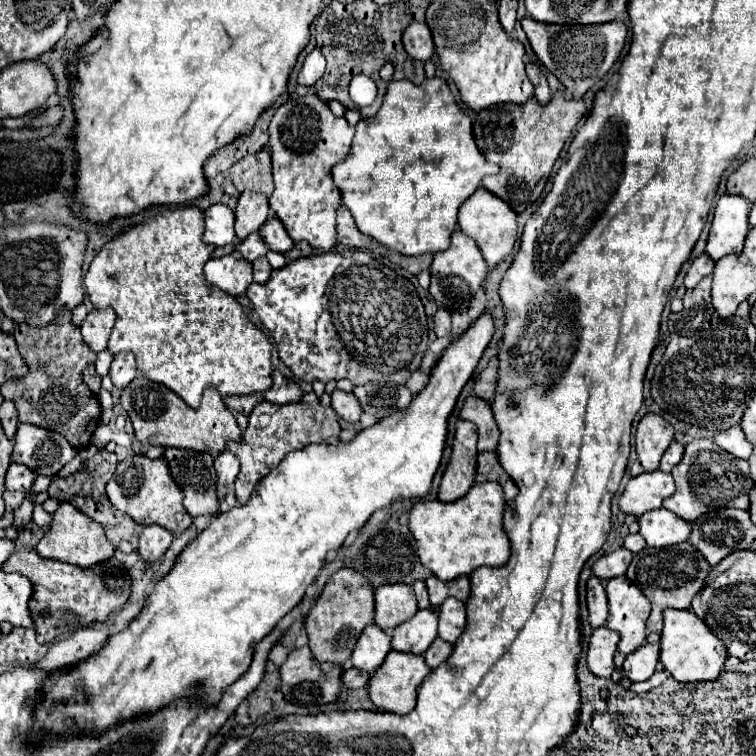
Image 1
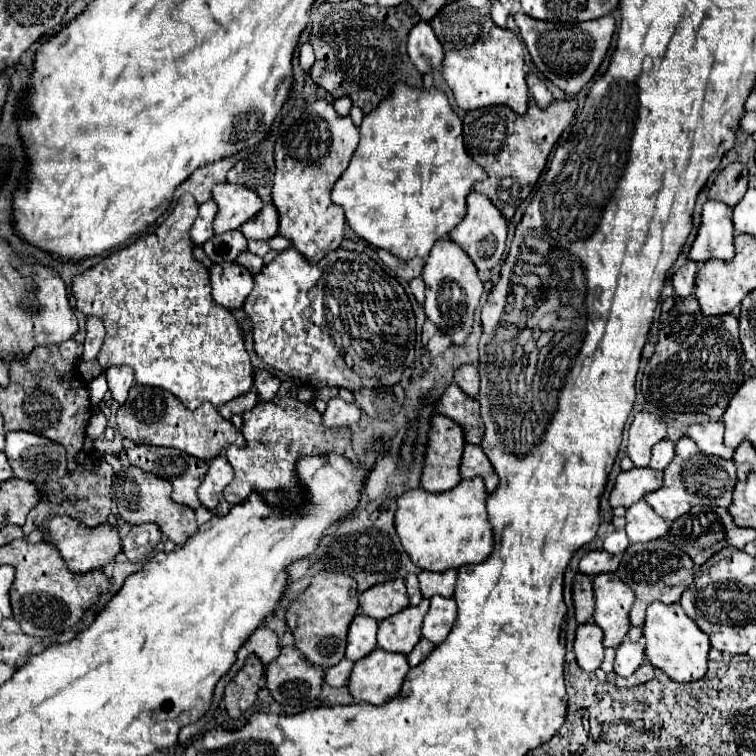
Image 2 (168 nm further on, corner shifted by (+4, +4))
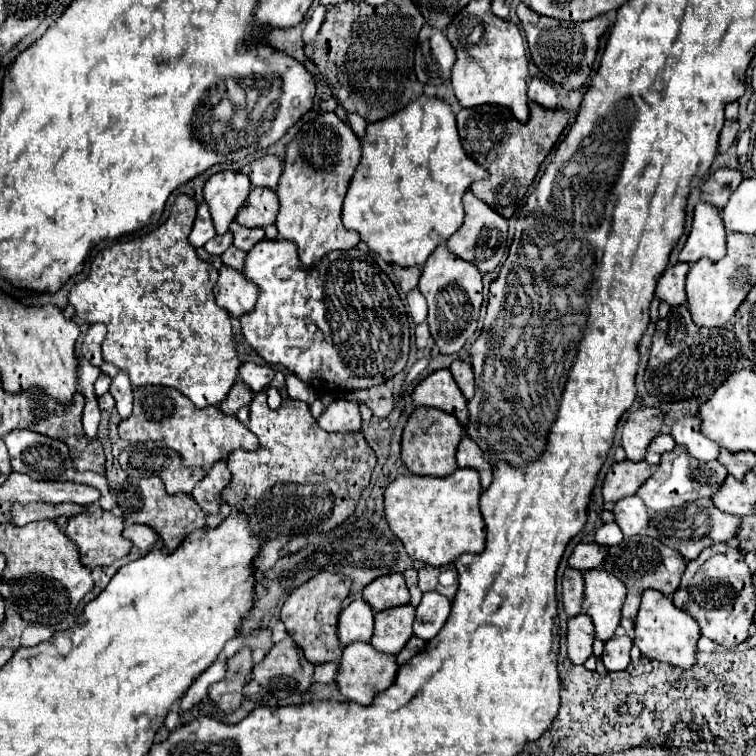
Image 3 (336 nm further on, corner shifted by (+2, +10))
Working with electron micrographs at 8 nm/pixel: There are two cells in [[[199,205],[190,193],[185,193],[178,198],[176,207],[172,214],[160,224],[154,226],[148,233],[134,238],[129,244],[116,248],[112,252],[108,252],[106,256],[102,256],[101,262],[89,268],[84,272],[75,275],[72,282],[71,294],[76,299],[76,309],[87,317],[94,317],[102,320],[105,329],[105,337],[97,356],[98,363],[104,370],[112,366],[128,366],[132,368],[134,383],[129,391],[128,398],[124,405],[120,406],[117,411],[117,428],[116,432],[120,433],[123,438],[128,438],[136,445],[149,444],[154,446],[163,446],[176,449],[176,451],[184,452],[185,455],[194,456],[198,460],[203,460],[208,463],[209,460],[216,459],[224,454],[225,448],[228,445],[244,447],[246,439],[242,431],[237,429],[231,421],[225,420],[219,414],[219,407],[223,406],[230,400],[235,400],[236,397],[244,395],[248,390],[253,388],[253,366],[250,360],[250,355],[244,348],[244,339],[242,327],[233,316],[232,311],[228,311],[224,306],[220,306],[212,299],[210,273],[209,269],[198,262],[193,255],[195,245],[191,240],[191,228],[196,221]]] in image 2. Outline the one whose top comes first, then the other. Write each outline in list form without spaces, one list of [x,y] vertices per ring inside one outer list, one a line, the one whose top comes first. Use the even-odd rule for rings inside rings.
[[[185,193],[178,198],[176,207],[173,209],[172,214],[160,224],[154,226],[148,233],[134,238],[129,244],[116,248],[112,252],[108,252],[106,256],[102,256],[101,262],[96,263],[95,266],[89,268],[84,272],[75,275],[72,282],[71,294],[76,299],[76,309],[87,317],[94,317],[102,320],[105,329],[105,337],[97,356],[98,363],[104,370],[112,366],[128,366],[132,368],[134,383],[144,386],[152,386],[167,390],[174,394],[188,410],[196,410],[202,403],[210,403],[214,407],[221,407],[223,404],[235,400],[236,397],[244,395],[248,390],[253,388],[253,366],[250,360],[250,355],[244,348],[244,339],[242,327],[233,316],[232,311],[228,311],[224,306],[220,306],[212,299],[210,273],[209,269],[198,262],[193,255],[195,245],[191,240],[191,228],[196,221],[199,205],[190,193]]]
[[[131,386],[126,402],[117,411],[117,424],[115,431],[123,438],[136,442],[136,445],[173,448],[205,463],[224,454],[228,445],[246,445],[242,431],[222,418],[217,407],[202,403],[196,410],[188,410],[174,394],[152,386]]]

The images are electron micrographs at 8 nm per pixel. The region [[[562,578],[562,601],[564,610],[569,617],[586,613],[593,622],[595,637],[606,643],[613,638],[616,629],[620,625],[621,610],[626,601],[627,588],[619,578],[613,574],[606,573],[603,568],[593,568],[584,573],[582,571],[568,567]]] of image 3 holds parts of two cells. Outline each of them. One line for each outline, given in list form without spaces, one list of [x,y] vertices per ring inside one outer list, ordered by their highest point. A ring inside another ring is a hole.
[[[568,567],[562,578],[562,601],[569,617],[583,613],[583,595],[585,585],[582,571]]]
[[[601,567],[584,572],[583,583],[582,611],[590,616],[595,637],[606,643],[621,626],[621,610],[627,588],[622,580],[606,573]]]

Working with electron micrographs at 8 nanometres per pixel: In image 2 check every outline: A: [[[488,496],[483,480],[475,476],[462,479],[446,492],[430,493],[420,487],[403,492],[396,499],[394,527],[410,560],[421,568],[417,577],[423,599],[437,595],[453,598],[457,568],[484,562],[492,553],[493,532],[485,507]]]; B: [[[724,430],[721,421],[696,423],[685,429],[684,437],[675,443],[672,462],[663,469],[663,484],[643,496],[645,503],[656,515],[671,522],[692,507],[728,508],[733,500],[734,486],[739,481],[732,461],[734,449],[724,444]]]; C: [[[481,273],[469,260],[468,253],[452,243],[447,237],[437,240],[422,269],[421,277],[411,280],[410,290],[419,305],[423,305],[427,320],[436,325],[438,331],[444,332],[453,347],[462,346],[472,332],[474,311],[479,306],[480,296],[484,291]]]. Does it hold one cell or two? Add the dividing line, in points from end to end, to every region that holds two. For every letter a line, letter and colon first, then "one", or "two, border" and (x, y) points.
A: two, border (456, 569), (450, 568), (438, 572), (421, 571)
B: two, border (685, 435), (705, 454), (731, 459)
C: two, border (421, 277), (424, 284), (423, 305)

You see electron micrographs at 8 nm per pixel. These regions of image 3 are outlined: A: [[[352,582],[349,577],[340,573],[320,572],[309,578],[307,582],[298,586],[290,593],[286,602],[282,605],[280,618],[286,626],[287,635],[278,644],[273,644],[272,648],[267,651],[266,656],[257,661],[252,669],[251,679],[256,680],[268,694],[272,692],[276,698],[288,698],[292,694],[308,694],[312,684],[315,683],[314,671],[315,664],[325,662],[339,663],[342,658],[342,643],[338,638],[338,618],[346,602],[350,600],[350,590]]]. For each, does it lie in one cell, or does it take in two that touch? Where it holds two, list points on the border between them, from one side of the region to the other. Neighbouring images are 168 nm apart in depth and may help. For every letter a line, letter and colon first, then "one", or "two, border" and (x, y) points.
A: two, border (288, 635), (302, 650), (314, 665)

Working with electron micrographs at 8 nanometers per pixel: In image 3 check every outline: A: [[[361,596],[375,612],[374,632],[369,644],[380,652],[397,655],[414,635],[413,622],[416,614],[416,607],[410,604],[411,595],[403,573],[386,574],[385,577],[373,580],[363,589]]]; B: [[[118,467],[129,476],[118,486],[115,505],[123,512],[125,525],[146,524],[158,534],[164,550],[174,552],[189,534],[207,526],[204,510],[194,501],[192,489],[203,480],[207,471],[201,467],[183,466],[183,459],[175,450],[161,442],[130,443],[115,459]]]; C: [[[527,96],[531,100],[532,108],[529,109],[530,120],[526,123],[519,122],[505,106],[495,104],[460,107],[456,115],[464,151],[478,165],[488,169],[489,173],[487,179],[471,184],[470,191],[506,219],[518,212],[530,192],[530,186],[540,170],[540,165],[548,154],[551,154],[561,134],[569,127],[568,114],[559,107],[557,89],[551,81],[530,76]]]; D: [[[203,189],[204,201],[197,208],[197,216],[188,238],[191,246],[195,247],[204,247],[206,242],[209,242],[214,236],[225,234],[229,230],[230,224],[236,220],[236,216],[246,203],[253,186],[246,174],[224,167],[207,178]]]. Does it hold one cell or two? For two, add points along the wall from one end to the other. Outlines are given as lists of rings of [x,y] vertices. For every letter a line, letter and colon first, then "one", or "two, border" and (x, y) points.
A: two, border (409, 603), (392, 607), (375, 612)
B: two, border (129, 477), (157, 475), (168, 492), (182, 492), (191, 495)
C: two, border (531, 102), (533, 101), (545, 107), (559, 107)
D: two, border (205, 200), (209, 207), (213, 228), (217, 234)

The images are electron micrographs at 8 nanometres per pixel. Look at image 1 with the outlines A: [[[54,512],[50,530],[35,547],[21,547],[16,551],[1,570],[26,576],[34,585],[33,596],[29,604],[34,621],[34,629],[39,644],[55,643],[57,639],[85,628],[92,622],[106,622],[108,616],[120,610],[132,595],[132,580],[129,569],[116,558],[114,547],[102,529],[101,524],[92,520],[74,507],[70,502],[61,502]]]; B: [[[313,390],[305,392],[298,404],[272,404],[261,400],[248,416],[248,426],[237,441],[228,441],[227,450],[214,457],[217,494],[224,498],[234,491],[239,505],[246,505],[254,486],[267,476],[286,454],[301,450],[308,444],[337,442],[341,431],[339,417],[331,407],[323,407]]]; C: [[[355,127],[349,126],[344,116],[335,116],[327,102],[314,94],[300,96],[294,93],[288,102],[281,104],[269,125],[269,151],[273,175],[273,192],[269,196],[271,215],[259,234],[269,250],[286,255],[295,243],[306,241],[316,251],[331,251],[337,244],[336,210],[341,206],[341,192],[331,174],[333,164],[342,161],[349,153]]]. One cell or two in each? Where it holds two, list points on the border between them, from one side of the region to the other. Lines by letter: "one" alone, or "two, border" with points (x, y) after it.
A: two, border (35, 547), (35, 550), (42, 557), (58, 559), (84, 567), (115, 555)
B: two, border (227, 448), (239, 462), (238, 473), (232, 484), (233, 490)
C: two, border (272, 214), (280, 221), (287, 235), (294, 243)

